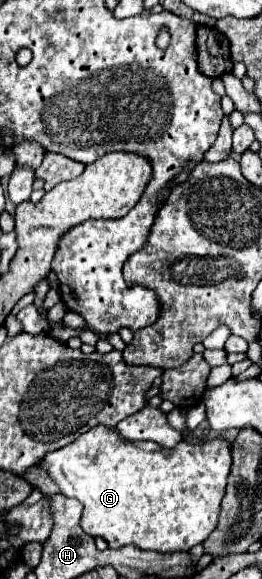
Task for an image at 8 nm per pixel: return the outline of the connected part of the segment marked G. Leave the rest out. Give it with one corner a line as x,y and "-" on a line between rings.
96,426
82,434
72,444
44,456
48,476
60,488
60,494
82,502
82,530
90,536
102,536
110,548
134,544
142,550
154,552
186,552
210,536
218,522
220,500
226,492
226,478
230,474
232,456
230,442
214,438
200,444
186,440
174,448
162,448
156,442
130,442
118,430

